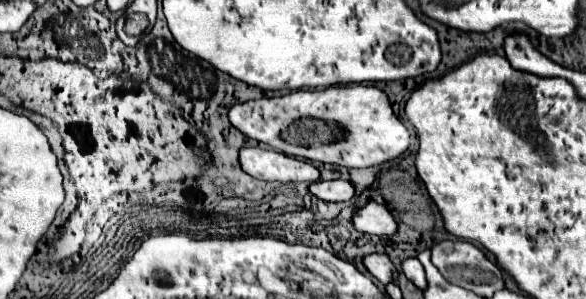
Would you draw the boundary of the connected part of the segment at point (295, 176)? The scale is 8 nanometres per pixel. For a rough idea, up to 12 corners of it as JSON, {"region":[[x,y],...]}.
{"region":[[241,148],[241,168],[257,180],[317,182],[305,160]]}

